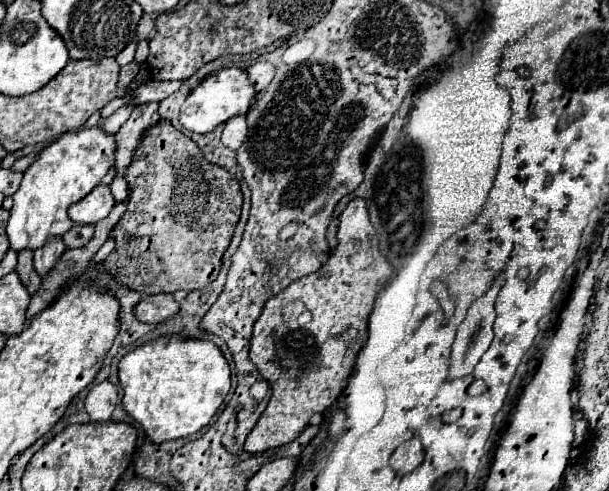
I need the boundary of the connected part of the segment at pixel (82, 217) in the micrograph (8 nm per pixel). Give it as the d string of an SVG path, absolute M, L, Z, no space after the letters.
M101 184L89 196L85 196L83 202L77 202L69 208L69 218L75 224L97 224L111 212L113 206L115 200L109 186Z

